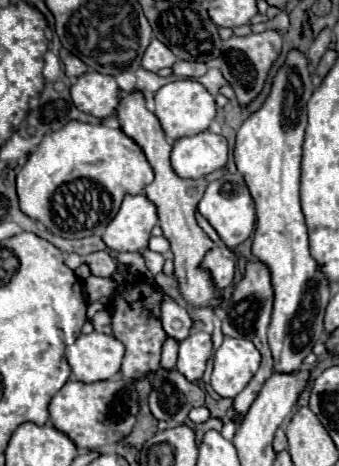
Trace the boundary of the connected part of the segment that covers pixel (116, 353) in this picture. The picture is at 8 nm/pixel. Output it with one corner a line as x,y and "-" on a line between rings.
100,332
80,334
78,340
66,348
66,360
74,378
86,384
98,380
112,380
120,372
124,346
114,338

